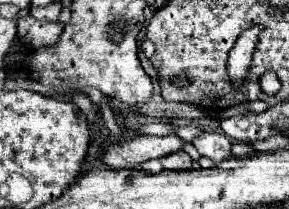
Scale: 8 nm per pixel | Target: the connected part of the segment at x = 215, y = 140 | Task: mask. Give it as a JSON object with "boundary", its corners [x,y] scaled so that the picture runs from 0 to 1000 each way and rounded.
{"boundary":[[[702,641],[702,651],[675,660],[668,689],[675,689],[675,708],[689,718],[696,746],[730,756],[744,785],[758,785],[758,775],[772,775],[772,766],[806,746],[799,737],[799,699],[806,689],[772,641]]]}

